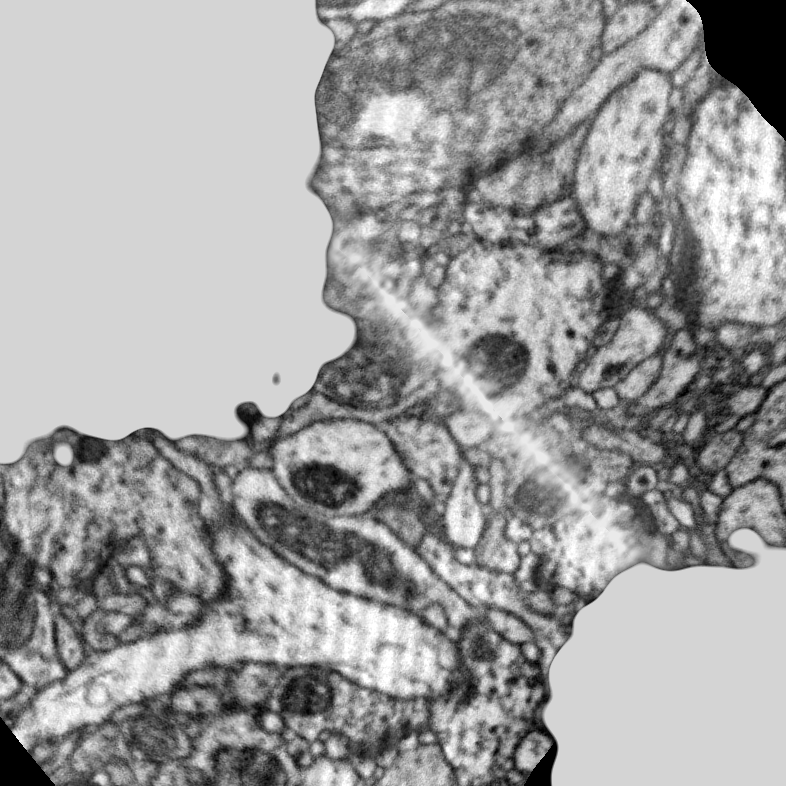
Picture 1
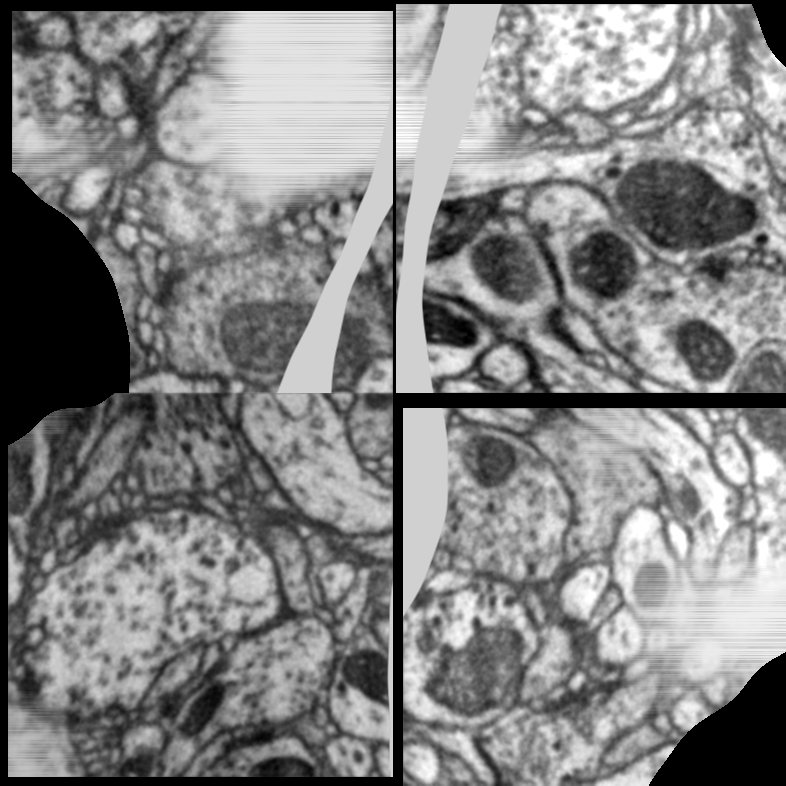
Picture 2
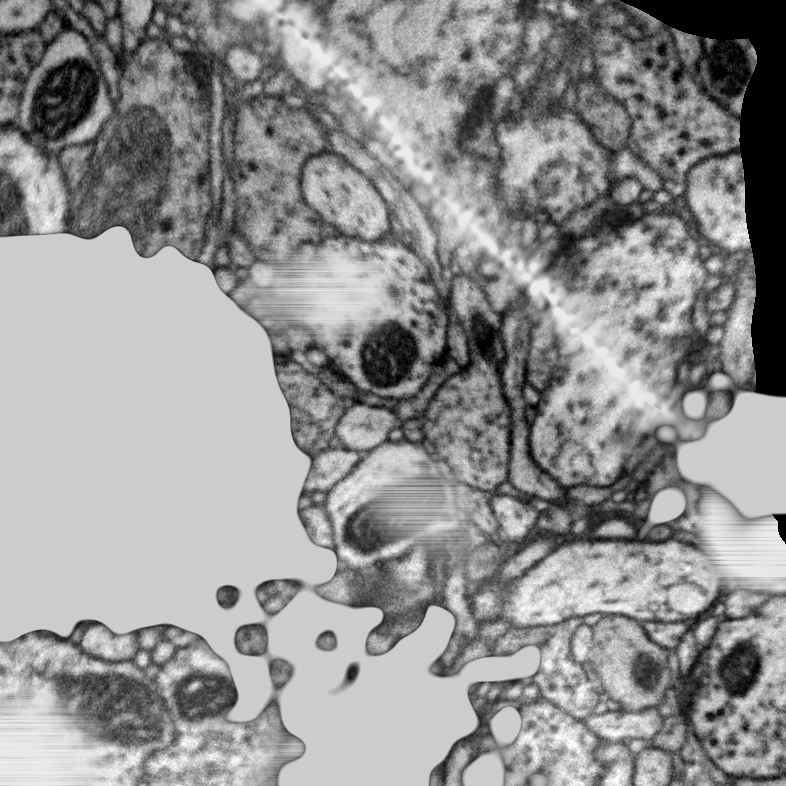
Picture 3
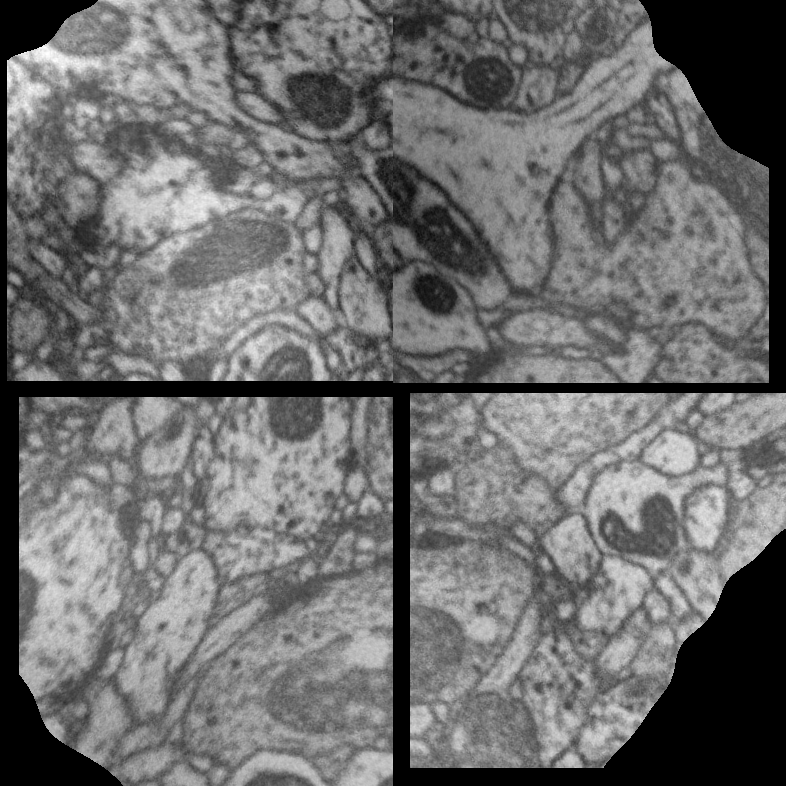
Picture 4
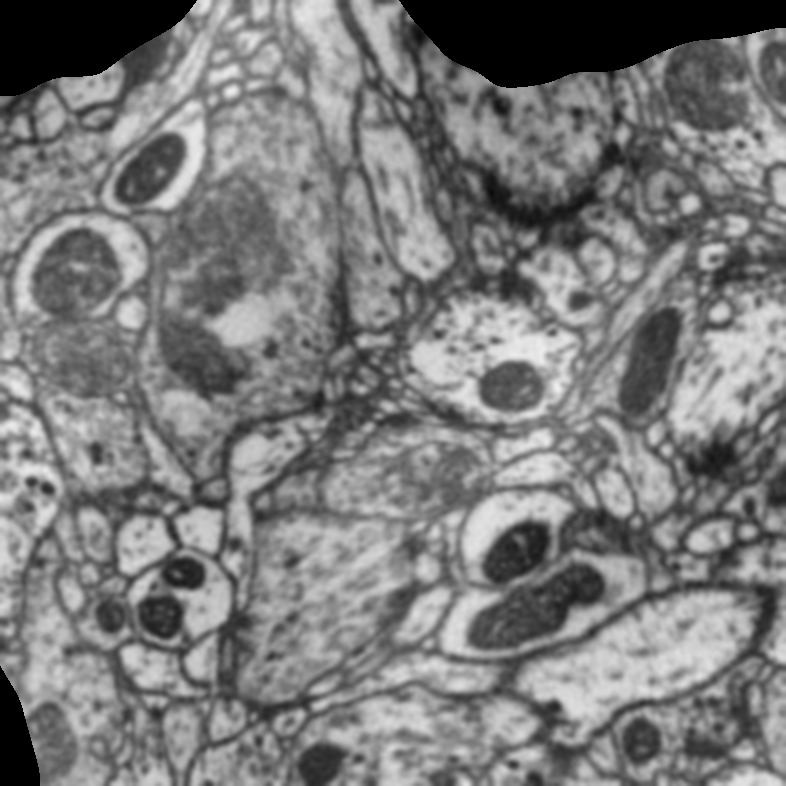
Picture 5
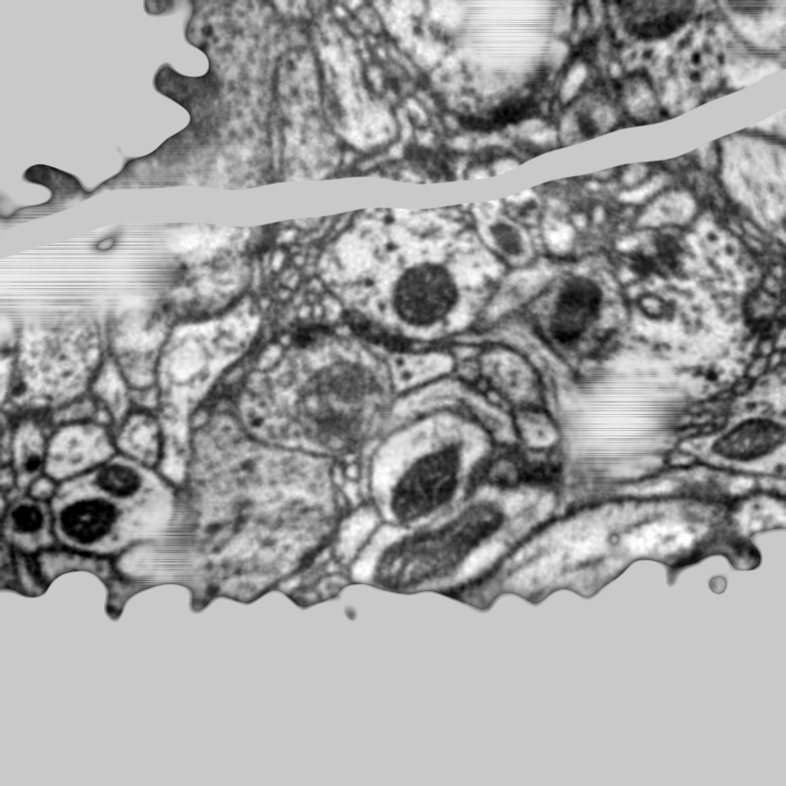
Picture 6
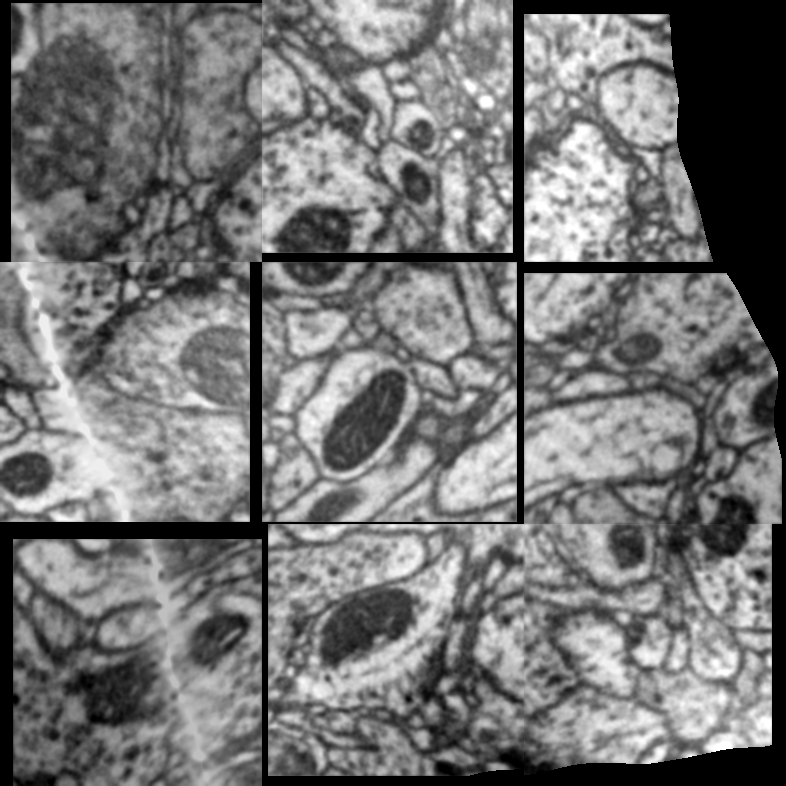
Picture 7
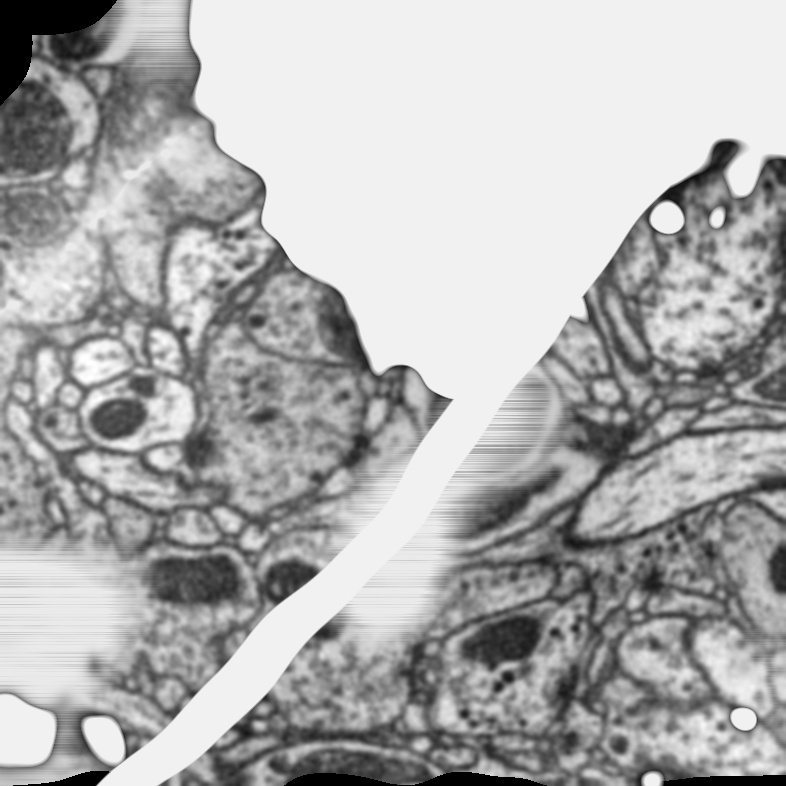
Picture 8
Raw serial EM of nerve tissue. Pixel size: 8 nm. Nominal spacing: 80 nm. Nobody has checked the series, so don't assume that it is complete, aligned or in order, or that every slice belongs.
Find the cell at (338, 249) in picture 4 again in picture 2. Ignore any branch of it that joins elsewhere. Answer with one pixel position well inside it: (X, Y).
(336, 577)

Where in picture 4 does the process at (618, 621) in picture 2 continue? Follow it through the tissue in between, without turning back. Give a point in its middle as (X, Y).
(619, 587)

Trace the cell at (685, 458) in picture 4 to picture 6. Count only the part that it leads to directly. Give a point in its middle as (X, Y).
(137, 564)

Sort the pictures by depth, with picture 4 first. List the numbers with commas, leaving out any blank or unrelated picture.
4, 1, 5, 6, 8, 7, 3, 2

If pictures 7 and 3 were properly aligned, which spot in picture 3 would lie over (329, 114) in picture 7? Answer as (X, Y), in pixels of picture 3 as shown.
(403, 226)

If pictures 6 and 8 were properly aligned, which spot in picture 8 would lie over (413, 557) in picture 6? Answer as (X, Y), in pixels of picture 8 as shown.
(485, 509)

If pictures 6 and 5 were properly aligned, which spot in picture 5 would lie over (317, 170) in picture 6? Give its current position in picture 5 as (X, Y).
(388, 311)

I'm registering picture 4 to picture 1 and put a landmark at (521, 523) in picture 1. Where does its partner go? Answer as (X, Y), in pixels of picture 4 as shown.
(269, 216)

